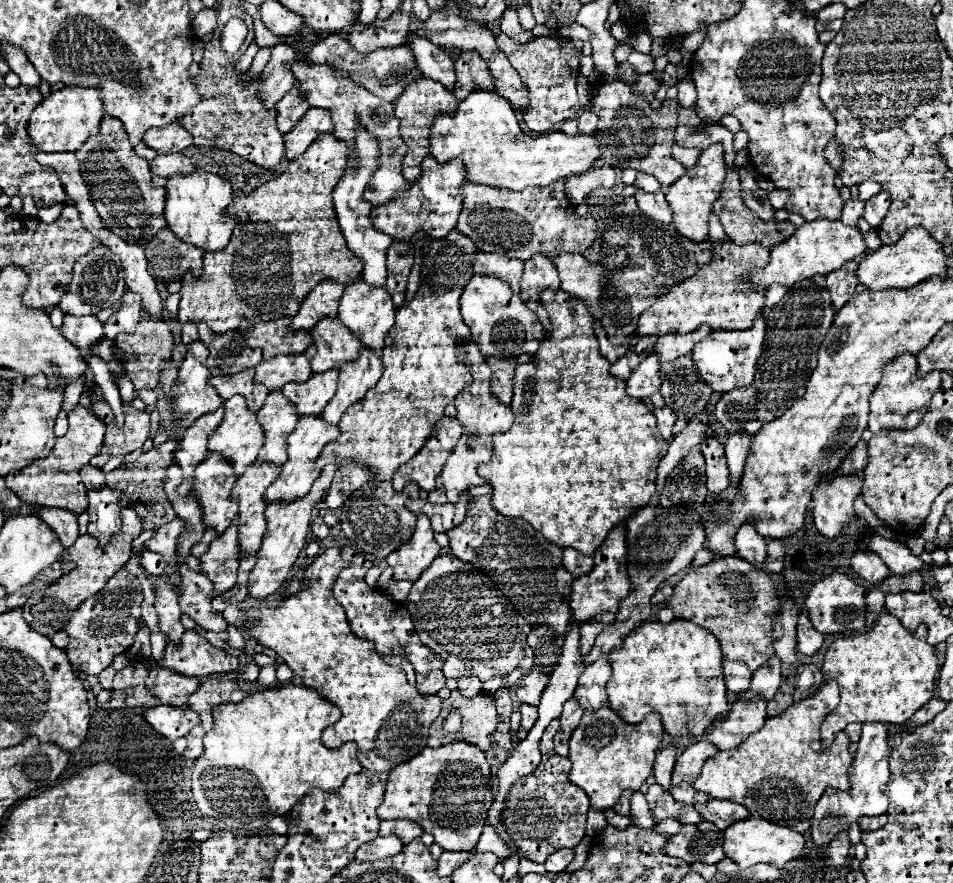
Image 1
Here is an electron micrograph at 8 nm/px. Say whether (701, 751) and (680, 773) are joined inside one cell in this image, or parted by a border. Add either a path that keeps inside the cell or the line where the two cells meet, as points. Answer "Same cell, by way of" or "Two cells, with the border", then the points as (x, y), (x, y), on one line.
Same cell, by way of (685, 760)

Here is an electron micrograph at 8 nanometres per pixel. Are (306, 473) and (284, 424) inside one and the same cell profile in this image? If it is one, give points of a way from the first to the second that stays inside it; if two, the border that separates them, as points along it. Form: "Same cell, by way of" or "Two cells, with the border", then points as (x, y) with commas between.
Two cells, with the border (282, 465), (285, 464), (285, 462), (287, 462), (288, 460), (288, 437), (293, 433), (293, 430), (295, 430), (297, 422), (299, 421), (300, 417)

